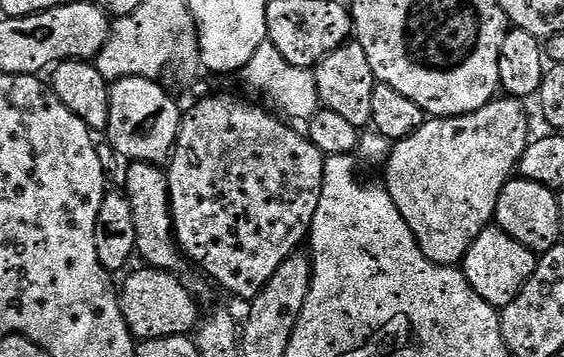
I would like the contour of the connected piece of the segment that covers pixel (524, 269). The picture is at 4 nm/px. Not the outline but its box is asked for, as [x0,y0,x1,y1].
[461,226,536,310]

